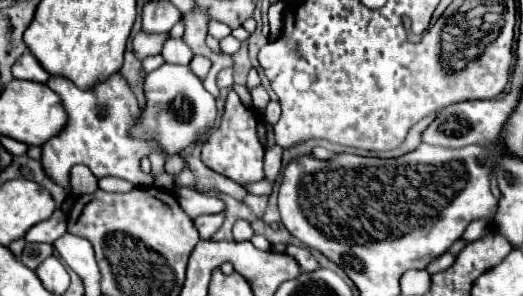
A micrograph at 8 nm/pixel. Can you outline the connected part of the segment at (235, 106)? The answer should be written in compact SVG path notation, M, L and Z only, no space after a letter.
M230 92L228 100L226 100L226 110L224 110L220 128L216 132L212 132L208 142L202 146L202 162L208 168L232 178L238 184L262 180L264 178L264 172L262 172L264 148L256 138L256 120L258 120L256 112L242 106L238 94Z

